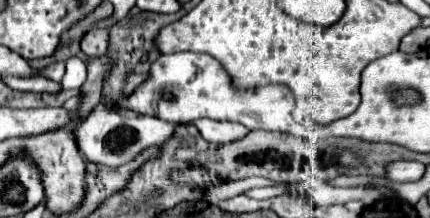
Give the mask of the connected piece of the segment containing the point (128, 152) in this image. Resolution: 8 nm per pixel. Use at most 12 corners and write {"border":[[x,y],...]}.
{"border":[[100,101],[74,129],[86,161],[120,167],[176,125]]}

